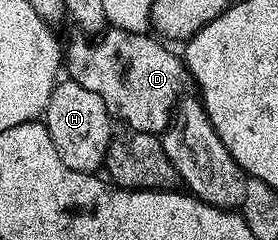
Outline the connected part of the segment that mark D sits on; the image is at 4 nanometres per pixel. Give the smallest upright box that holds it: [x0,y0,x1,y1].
[64,28,188,135]

